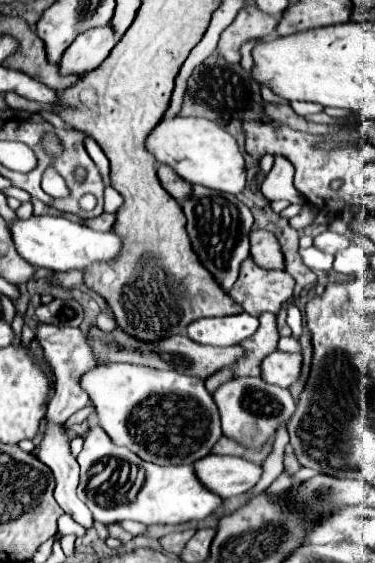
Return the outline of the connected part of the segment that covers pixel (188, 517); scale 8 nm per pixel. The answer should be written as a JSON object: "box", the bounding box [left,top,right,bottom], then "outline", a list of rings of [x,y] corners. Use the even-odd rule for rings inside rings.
{"box":[77,425,223,525],"outline":[[[99,425],[91,429],[91,433],[85,439],[83,451],[77,457],[79,465],[81,465],[81,481],[77,487],[77,497],[89,507],[91,515],[95,521],[99,523],[117,523],[123,519],[131,519],[131,521],[139,521],[145,525],[179,525],[179,523],[191,523],[191,521],[203,521],[205,517],[209,517],[211,513],[215,513],[223,499],[219,495],[215,495],[213,491],[209,491],[207,487],[203,487],[203,483],[199,481],[193,465],[155,465],[155,463],[145,463],[143,459],[139,459],[135,453],[131,453],[127,447],[119,447],[111,441],[111,437],[101,429]],[[139,467],[145,471],[145,481],[139,487],[135,487],[137,481],[137,471]]]}

